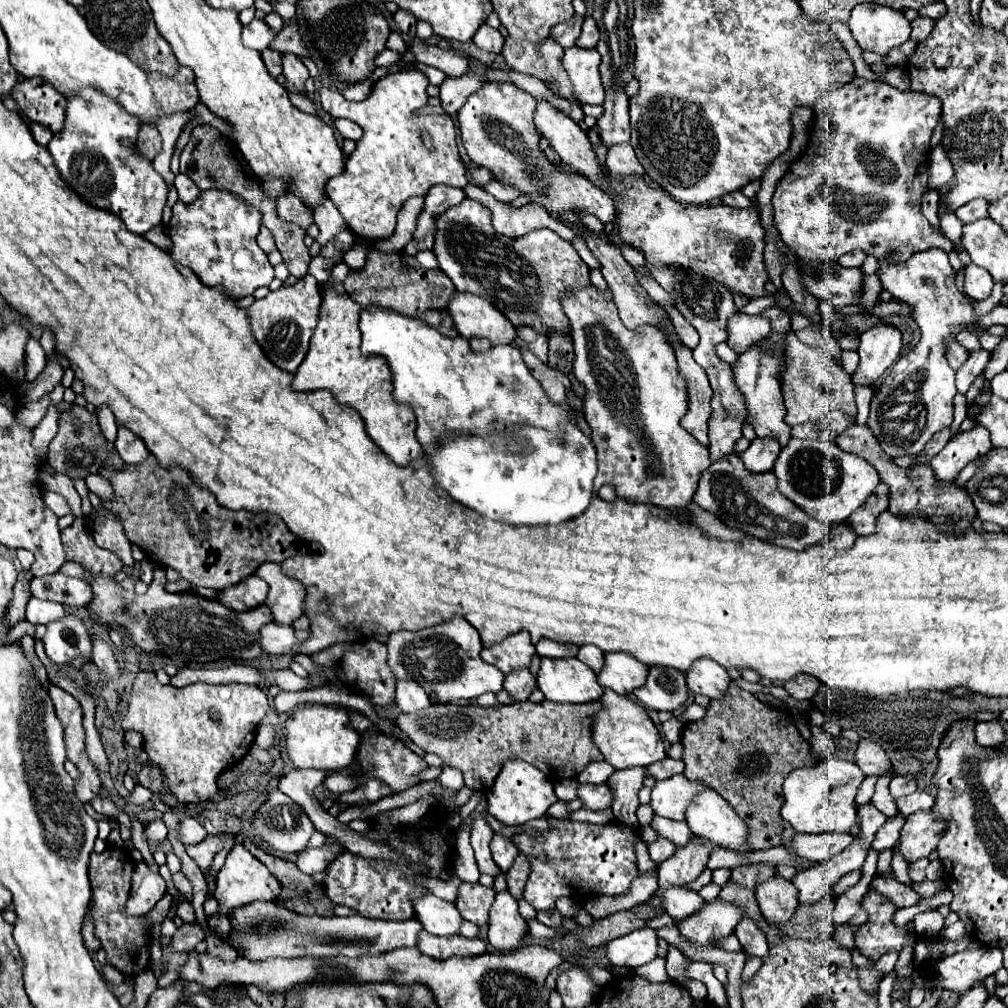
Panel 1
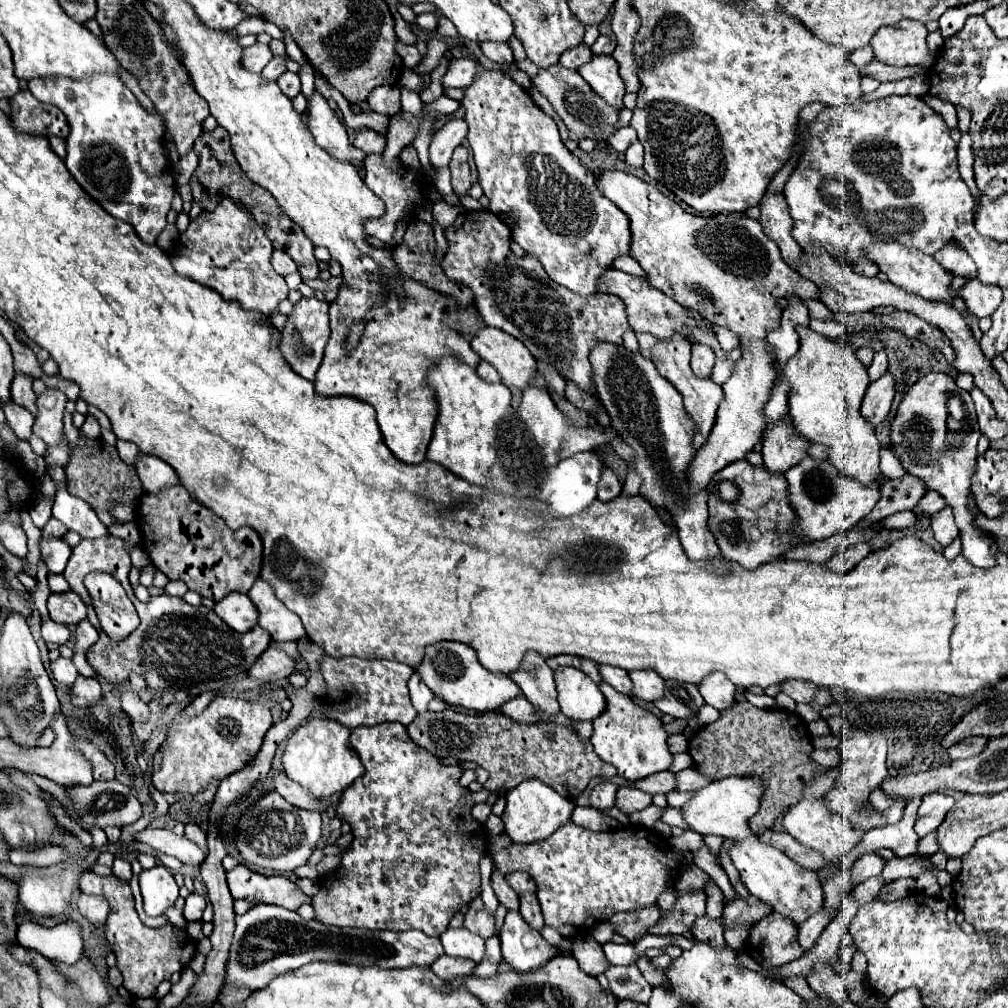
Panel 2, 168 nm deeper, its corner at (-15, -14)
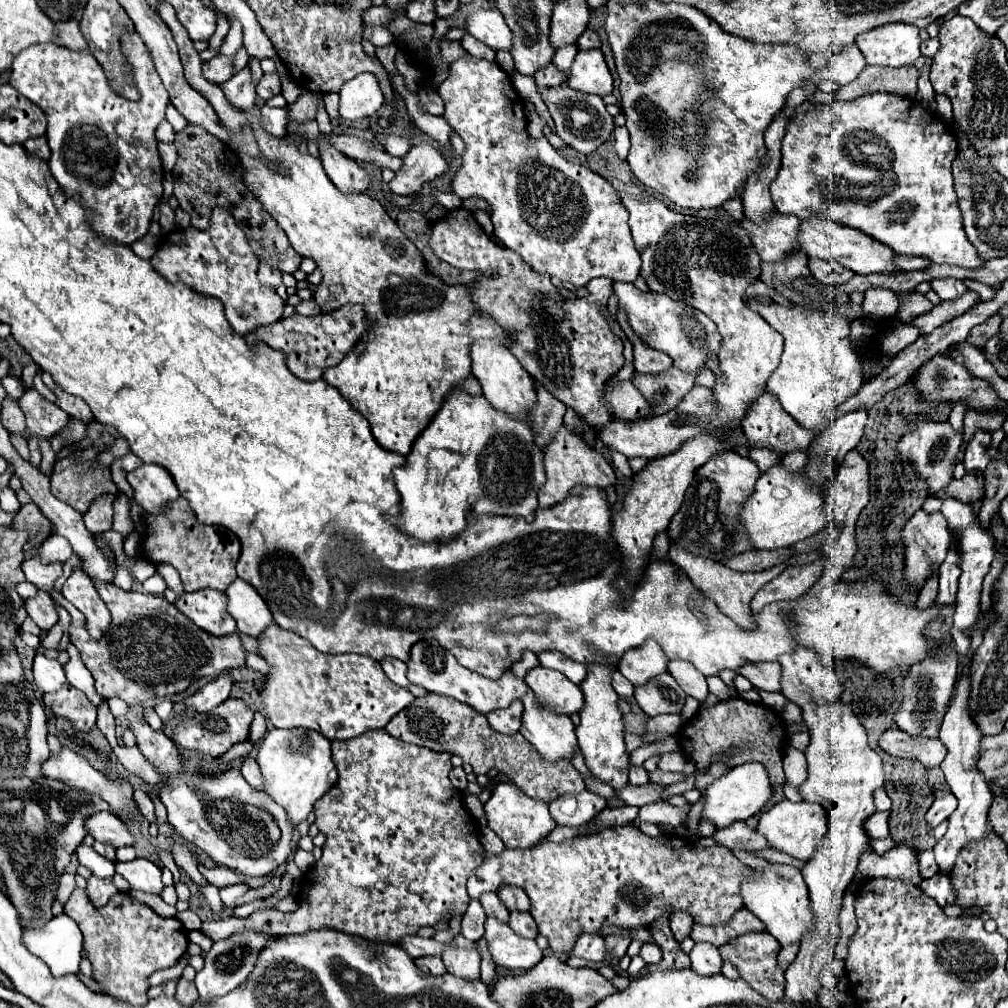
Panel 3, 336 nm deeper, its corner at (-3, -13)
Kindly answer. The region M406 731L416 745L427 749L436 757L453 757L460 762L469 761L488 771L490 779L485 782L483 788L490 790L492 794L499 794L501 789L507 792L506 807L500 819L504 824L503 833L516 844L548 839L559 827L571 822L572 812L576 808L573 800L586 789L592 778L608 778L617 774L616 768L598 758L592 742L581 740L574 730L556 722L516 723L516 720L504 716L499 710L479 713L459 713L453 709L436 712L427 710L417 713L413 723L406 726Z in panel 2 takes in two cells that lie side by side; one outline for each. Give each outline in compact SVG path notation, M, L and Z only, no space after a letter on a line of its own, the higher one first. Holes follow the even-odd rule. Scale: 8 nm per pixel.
M453 709L427 710L417 713L413 723L406 726L406 731L416 745L436 757L469 761L488 771L490 779L483 788L492 794L499 794L501 789L510 791L526 779L539 779L562 797L574 800L592 778L608 778L617 774L616 768L598 758L592 742L581 740L574 730L556 722L516 723L499 710L479 713L459 713Z
M526 779L505 795L506 807L500 819L504 824L504 832L516 844L527 844L544 841L565 823L571 822L571 815L576 808L573 800L562 797L552 787L539 779Z

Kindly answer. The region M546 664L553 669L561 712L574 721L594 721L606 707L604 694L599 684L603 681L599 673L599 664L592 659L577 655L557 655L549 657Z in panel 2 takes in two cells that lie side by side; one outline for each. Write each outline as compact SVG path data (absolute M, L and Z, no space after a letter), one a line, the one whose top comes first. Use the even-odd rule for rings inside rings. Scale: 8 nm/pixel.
M562 654L555 657L549 657L545 660L546 664L548 664L553 671L557 671L559 666L575 667L582 673L588 675L588 678L592 679L594 683L600 684L603 681L599 673L599 664L596 664L590 658Z
M559 666L554 671L561 712L574 721L594 721L606 707L599 684L575 667Z

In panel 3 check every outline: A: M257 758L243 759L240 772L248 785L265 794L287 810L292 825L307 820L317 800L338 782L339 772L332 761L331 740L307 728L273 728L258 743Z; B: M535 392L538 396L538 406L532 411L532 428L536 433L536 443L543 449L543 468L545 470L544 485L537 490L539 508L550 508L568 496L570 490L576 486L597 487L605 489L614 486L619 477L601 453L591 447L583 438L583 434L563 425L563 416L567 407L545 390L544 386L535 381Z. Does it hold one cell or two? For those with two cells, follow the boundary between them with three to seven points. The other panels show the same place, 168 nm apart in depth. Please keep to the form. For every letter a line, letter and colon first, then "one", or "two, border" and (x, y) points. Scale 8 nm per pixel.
A: two, border (256, 759), (255, 761), (259, 766), (264, 781), (263, 790)
B: two, border (562, 425), (551, 435), (548, 443), (542, 448)

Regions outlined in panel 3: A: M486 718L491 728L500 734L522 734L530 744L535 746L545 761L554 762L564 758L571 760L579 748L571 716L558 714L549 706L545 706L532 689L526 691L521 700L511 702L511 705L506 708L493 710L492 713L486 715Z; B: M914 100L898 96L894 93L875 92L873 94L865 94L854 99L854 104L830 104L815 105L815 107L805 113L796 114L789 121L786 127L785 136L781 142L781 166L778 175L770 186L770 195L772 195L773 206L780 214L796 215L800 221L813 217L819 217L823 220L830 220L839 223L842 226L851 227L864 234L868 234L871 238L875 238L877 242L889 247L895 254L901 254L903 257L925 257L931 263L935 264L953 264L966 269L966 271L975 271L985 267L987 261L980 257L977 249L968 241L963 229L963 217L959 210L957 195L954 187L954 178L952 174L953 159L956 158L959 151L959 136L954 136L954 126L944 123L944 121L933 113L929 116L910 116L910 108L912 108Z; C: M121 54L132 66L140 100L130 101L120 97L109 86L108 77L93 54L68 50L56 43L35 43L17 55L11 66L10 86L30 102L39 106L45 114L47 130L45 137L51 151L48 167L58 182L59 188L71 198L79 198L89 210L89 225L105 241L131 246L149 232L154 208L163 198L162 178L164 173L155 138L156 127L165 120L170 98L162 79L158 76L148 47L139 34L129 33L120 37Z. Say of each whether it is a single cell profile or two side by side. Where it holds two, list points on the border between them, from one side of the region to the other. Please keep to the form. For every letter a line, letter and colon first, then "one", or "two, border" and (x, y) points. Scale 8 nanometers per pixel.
A: two, border (521, 700), (523, 709), (519, 732)
B: one
C: one

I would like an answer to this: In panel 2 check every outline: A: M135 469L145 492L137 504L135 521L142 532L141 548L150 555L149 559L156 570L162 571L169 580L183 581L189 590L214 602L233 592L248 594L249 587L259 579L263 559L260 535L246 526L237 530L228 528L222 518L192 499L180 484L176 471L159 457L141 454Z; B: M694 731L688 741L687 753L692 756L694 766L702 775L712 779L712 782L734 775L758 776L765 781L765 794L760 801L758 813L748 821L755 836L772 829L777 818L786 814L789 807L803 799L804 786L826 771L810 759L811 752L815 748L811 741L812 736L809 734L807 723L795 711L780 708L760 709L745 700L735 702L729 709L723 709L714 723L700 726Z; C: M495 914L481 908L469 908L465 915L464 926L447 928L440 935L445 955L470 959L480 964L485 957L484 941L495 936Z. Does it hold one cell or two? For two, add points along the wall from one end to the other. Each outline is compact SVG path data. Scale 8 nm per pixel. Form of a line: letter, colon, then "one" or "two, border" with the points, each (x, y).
A: two, border (179, 484), (164, 488), (156, 494), (145, 494)
B: one
C: two, border (462, 926), (478, 934), (484, 940)

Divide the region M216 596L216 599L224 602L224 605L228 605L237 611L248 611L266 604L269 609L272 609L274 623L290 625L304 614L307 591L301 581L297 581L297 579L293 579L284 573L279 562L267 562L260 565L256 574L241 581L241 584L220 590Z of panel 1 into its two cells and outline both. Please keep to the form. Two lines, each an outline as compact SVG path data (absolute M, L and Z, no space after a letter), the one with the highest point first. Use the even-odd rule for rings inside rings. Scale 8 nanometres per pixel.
M279 562L260 565L256 574L269 584L269 594L264 604L272 609L274 623L290 625L304 614L307 598L305 585L284 573Z
M257 574L247 577L233 587L220 590L216 599L224 602L231 609L237 611L248 611L264 604L269 594L269 584Z

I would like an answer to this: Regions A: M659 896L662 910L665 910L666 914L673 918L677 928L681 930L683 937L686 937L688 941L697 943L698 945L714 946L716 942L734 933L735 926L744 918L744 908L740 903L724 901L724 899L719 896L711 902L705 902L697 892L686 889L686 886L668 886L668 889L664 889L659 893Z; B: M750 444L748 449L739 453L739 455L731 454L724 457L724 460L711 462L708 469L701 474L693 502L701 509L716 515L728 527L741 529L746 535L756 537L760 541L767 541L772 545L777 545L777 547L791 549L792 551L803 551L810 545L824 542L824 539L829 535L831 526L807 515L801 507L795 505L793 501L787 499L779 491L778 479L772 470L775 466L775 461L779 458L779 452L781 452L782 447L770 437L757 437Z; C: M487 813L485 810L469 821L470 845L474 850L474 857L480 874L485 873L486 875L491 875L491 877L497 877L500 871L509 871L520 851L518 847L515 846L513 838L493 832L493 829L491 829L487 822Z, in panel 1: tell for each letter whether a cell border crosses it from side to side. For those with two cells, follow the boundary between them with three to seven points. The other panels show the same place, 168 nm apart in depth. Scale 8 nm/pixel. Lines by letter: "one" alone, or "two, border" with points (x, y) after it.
A: two, border (705, 903), (695, 912), (676, 922)
B: two, border (738, 455), (741, 463), (749, 471), (771, 471)
C: two, border (495, 833), (490, 839), (489, 847), (491, 857), (500, 870)

